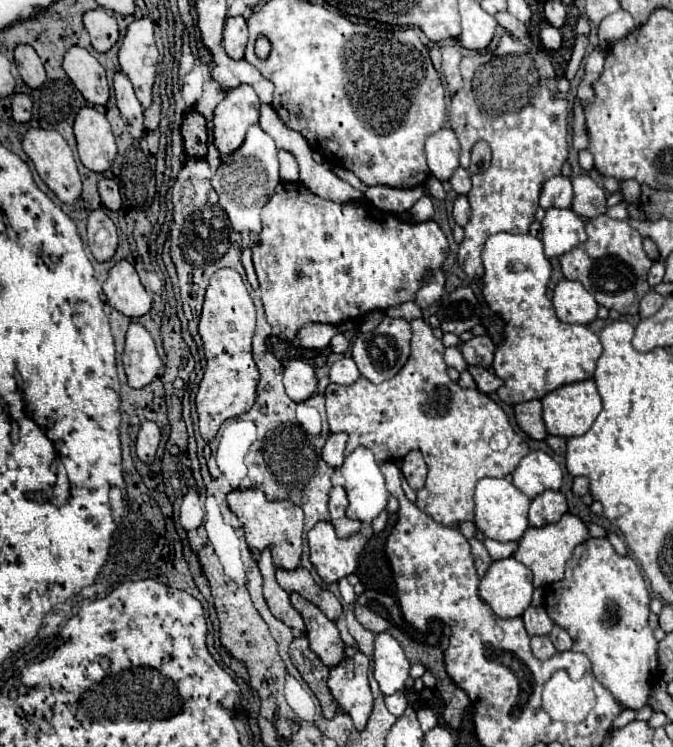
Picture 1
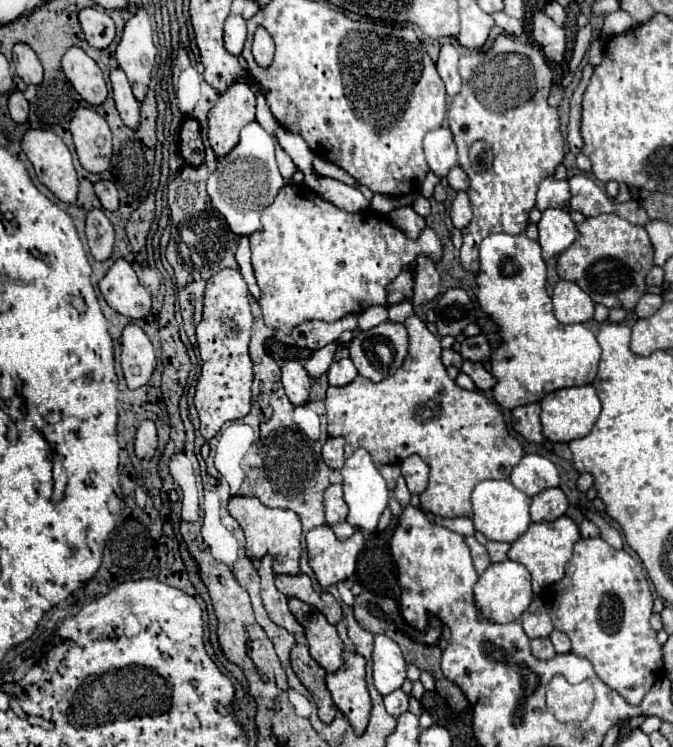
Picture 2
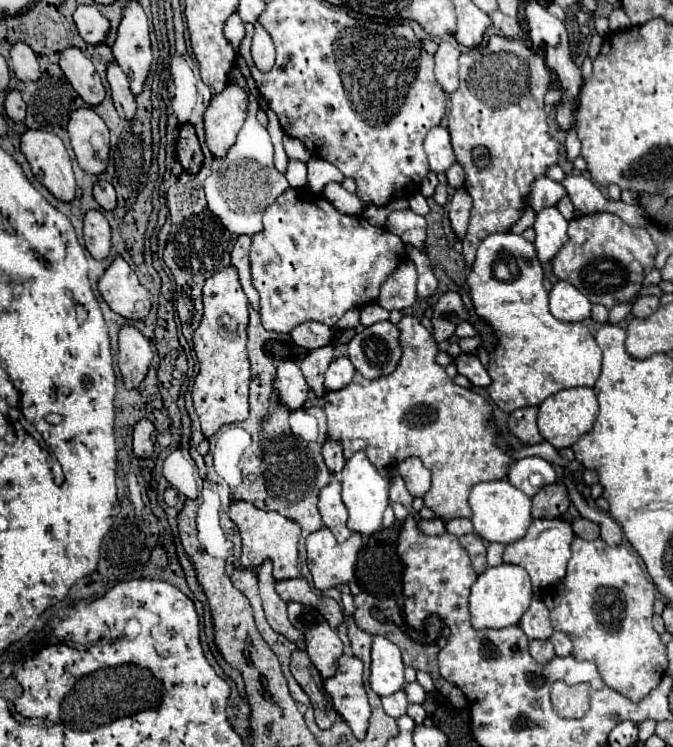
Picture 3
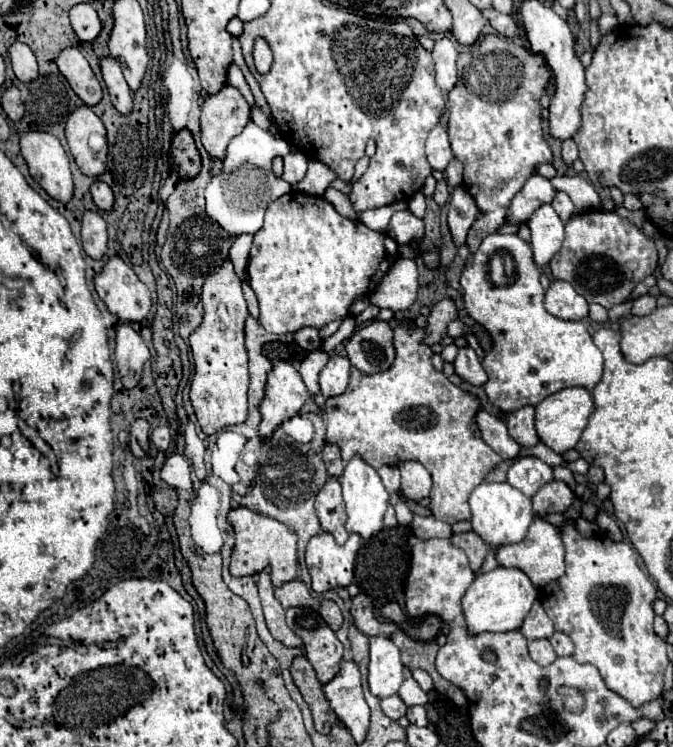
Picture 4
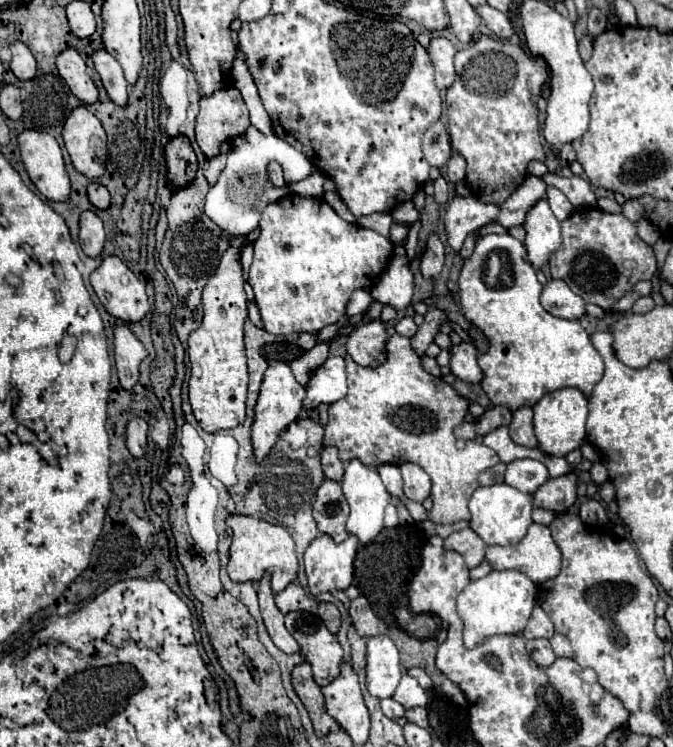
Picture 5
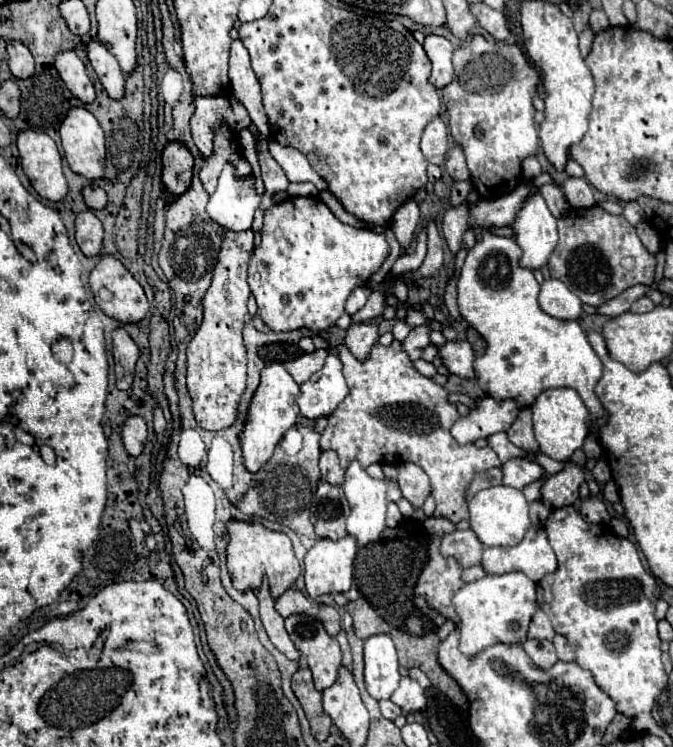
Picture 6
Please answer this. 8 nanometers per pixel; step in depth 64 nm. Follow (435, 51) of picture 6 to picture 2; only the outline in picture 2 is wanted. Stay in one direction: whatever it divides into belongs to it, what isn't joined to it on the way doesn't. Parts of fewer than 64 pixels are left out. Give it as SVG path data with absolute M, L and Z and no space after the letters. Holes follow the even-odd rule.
M444 44L444 46L440 48L436 68L438 68L438 74L440 74L442 82L444 82L444 86L446 86L448 96L458 94L458 90L460 90L458 58L460 58L460 52L456 50L456 46L452 46L452 44Z

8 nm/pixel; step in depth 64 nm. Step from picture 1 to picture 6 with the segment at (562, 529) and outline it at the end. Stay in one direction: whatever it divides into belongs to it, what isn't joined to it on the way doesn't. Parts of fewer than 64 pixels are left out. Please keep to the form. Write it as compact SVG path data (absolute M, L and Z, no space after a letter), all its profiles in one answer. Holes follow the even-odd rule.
M532 526L524 540L512 548L484 548L480 564L486 574L524 572L530 580L538 582L542 576L554 572L558 562L544 528Z

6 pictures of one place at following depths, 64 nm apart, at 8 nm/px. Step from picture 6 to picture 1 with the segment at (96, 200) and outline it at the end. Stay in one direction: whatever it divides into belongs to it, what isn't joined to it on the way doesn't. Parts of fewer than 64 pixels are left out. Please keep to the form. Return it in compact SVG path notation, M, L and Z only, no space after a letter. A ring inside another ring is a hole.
M102 178L98 182L98 192L100 192L100 198L102 198L102 204L108 208L108 210L120 210L122 206L122 198L120 198L120 190L118 190L118 184L114 180L108 180L108 178Z

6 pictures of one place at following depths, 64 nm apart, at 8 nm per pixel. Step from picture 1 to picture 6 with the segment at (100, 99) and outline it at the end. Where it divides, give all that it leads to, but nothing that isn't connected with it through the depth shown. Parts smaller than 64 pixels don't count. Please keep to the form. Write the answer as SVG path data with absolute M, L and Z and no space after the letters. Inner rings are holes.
M60 52L56 56L56 70L64 84L68 86L68 90L72 92L72 96L76 96L84 104L94 100L96 92L86 74L86 66L74 52Z

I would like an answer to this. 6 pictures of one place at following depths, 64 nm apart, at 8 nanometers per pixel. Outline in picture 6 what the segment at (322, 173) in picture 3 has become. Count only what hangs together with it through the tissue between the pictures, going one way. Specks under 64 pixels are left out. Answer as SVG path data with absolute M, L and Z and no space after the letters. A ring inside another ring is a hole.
M304 182L304 184L290 184L288 190L286 190L290 196L316 196L318 190L314 184L310 182Z

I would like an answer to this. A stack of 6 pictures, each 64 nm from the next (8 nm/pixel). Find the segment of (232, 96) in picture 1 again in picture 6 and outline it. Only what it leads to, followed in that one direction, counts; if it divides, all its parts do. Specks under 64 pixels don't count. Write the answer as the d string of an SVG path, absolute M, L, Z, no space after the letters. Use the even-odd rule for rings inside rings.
M194 98L194 114L190 118L190 130L196 148L202 156L212 154L212 138L224 118L230 118L232 130L242 130L250 126L250 116L244 106L238 106L234 98Z

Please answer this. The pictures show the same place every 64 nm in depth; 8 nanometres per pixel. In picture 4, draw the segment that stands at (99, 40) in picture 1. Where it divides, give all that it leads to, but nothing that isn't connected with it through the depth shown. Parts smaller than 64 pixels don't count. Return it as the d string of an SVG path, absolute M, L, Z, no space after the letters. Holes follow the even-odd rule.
M76 4L70 8L70 22L80 40L94 40L102 28L92 4Z

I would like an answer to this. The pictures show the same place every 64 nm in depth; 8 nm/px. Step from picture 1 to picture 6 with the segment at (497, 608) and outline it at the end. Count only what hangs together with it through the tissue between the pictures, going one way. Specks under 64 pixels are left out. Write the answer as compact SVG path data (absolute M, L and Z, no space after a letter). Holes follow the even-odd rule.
M522 572L484 576L464 584L452 598L460 618L460 652L474 658L494 644L524 644L530 620L536 612L536 584Z

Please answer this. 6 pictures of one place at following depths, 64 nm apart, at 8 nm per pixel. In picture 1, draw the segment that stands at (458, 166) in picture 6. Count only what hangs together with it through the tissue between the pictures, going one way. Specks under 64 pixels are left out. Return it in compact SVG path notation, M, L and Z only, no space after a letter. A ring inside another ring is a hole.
M456 168L452 178L450 178L450 184L452 188L456 190L456 194L468 194L468 190L472 188L472 182L470 182L470 174L464 170L464 168Z

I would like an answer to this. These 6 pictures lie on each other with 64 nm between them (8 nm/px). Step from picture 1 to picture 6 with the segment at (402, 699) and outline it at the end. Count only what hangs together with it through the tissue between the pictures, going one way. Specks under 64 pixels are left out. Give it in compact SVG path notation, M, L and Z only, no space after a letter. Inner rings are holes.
M380 700L380 710L382 710L382 716L388 720L394 720L402 714L402 710L392 700Z

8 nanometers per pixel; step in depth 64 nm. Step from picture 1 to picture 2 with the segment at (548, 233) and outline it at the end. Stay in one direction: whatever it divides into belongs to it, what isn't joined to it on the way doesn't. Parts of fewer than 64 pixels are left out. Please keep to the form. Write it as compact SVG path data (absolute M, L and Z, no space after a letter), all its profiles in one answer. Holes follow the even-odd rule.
M546 208L538 222L538 242L542 246L542 258L550 260L566 250L578 236L570 212L562 208Z

